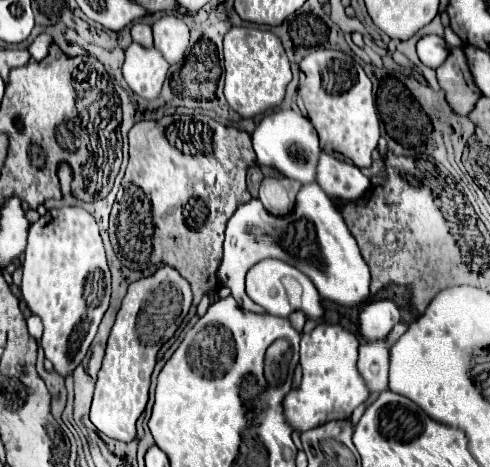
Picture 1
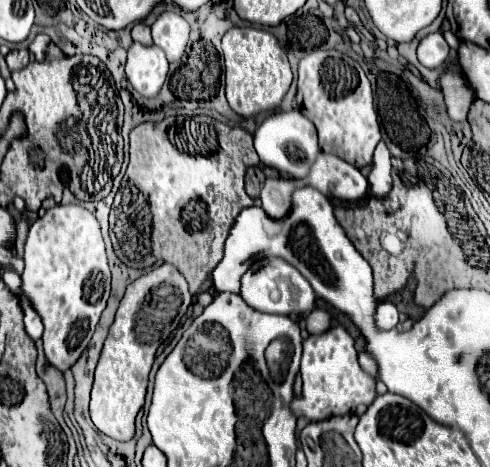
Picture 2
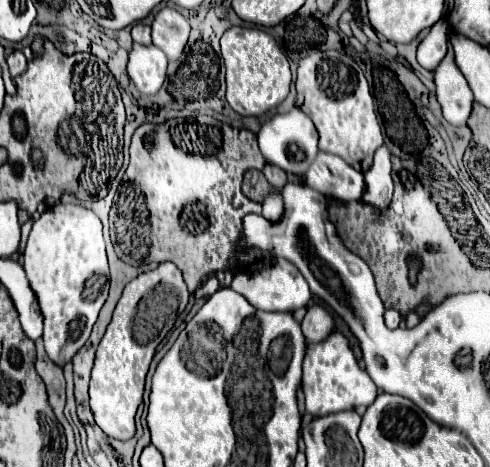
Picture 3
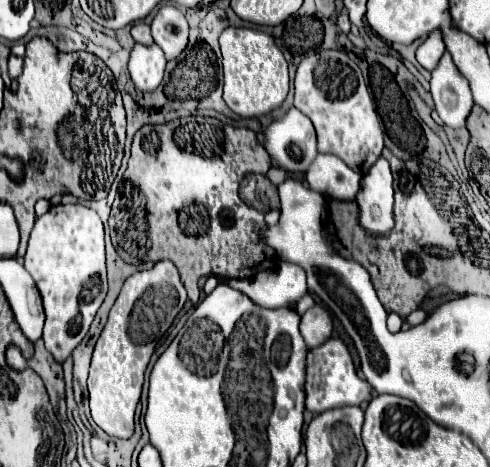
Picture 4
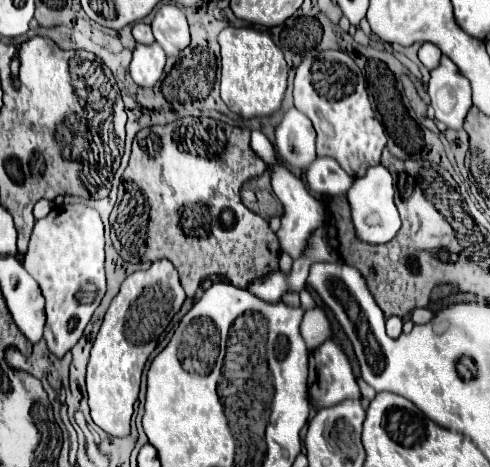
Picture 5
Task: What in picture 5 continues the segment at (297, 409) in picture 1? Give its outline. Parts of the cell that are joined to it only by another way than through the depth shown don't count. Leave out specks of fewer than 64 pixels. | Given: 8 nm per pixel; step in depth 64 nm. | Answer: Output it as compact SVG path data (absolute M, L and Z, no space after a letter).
M326 340L310 354L308 390L316 408L332 406L346 398L360 398L350 362L334 340Z

